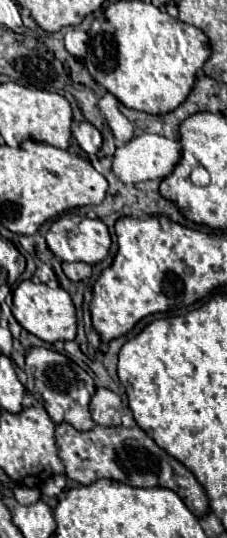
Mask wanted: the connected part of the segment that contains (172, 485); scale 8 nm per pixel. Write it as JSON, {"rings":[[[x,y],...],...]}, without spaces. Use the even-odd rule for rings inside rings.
{"rings":[[[59,424],[55,430],[57,444],[59,444],[59,456],[65,464],[65,474],[87,486],[93,484],[99,478],[117,480],[129,486],[137,488],[153,488],[163,486],[179,494],[179,498],[185,502],[185,506],[197,516],[205,516],[209,512],[209,498],[197,478],[173,456],[167,456],[141,428],[125,428],[125,426],[95,426],[89,432],[79,432],[69,424]]]}

